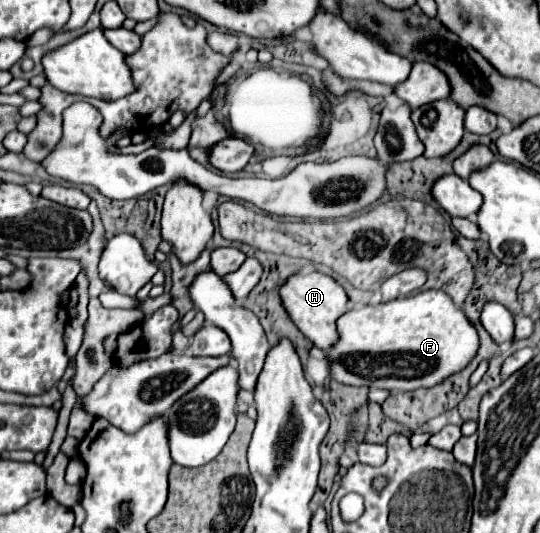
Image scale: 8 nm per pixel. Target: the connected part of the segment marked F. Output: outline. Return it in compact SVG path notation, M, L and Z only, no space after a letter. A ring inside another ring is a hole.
M422 290L414 296L396 298L378 306L352 308L338 320L340 340L328 352L330 358L330 378L350 384L350 386L368 386L376 384L378 388L386 388L390 392L408 392L416 388L430 388L446 380L446 376L466 368L480 348L478 332L466 318L466 314L446 296L446 292L438 290Z

